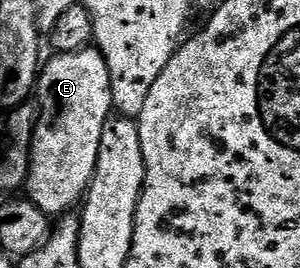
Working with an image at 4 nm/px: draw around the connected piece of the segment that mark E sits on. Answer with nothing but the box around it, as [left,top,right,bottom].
[24,48,114,216]

